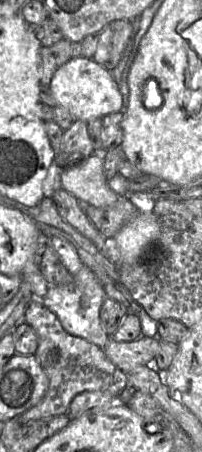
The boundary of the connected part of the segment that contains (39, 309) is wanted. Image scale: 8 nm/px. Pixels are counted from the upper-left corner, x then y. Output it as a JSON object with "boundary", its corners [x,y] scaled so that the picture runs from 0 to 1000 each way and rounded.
{"boundary":[[[168,659],[144,670],[119,708],[188,743],[173,788],[238,834],[238,861],[173,898],[89,920],[99,929],[198,929],[327,916],[366,878],[416,865],[540,865],[559,874],[589,874],[624,858],[629,827],[545,799],[510,770],[411,746],[337,737],[277,692],[203,662]]]}

